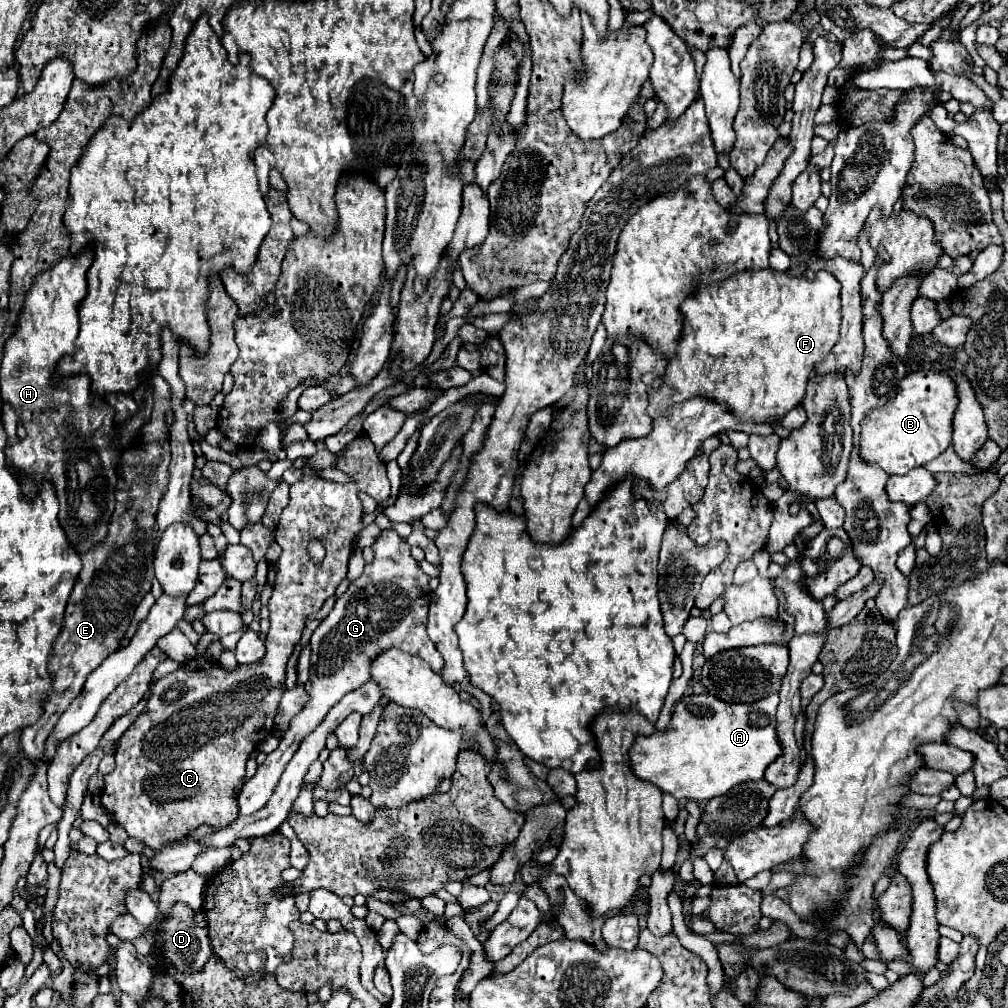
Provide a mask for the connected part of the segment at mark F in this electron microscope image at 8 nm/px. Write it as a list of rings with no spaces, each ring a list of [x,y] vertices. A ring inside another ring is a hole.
[[[770,267],[764,271],[740,271],[740,275],[730,275],[720,283],[710,283],[708,287],[700,287],[700,291],[692,291],[680,305],[680,311],[684,315],[680,347],[666,365],[662,385],[654,387],[658,379],[656,373],[646,373],[642,377],[650,393],[648,411],[666,411],[674,403],[704,395],[726,403],[740,419],[766,423],[770,419],[780,419],[788,409],[804,401],[810,373],[838,341],[840,283],[828,271],[818,271],[812,281],[806,277],[790,277]]]

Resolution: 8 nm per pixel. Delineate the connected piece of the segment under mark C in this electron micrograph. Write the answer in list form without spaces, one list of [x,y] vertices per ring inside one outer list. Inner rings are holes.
[[[366,435],[356,437],[342,451],[336,469],[354,477],[356,483],[330,483],[320,479],[314,469],[304,467],[304,477],[298,483],[290,485],[290,503],[284,507],[274,531],[274,539],[282,547],[282,555],[276,563],[276,587],[268,605],[270,633],[266,641],[266,657],[254,665],[240,665],[236,671],[226,671],[218,663],[208,661],[206,657],[194,657],[186,661],[178,671],[162,679],[154,679],[150,685],[150,699],[146,707],[118,741],[118,749],[114,755],[116,769],[104,775],[102,805],[110,813],[110,817],[128,831],[130,837],[142,841],[154,851],[160,851],[160,847],[168,841],[188,837],[190,831],[194,831],[202,823],[224,829],[238,817],[234,787],[244,779],[246,761],[250,759],[250,753],[274,729],[276,709],[284,693],[286,663],[302,637],[306,617],[316,613],[324,605],[324,601],[334,595],[336,587],[346,579],[348,559],[354,549],[354,537],[362,531],[364,511],[358,493],[366,491],[376,501],[386,501],[390,497],[386,465],[378,459],[372,441]],[[314,533],[324,533],[320,537],[326,547],[326,559],[322,561],[322,565],[316,565],[308,559],[306,547]]]

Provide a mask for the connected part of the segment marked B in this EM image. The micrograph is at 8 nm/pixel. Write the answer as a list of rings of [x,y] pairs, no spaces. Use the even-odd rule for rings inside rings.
[[[916,371],[904,377],[898,395],[888,405],[876,407],[868,413],[860,433],[860,459],[870,465],[880,465],[888,475],[906,475],[910,469],[922,467],[936,459],[952,441],[952,419],[956,411],[956,387],[946,373],[938,371]]]

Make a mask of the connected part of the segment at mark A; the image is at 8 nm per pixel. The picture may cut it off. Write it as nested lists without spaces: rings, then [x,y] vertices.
[[[710,693],[682,697],[664,731],[640,735],[628,751],[636,777],[654,783],[676,799],[706,803],[742,781],[762,779],[766,767],[780,755],[776,737],[778,693],[756,703],[724,703]]]

